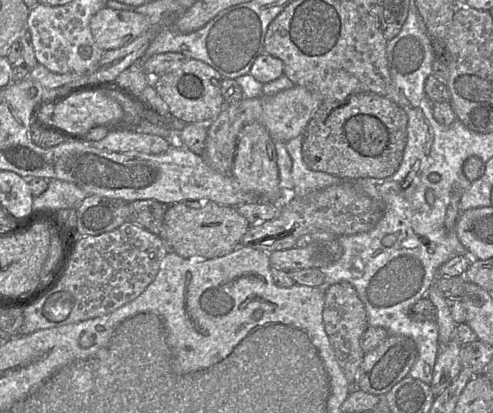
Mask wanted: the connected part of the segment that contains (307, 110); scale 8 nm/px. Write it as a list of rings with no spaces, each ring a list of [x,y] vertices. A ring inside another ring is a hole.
[[[294,86],[271,96],[244,98],[234,104],[225,105],[221,113],[208,123],[205,148],[201,156],[215,171],[230,174],[235,158],[238,136],[248,124],[263,125],[273,142],[287,143],[293,138],[303,136],[311,118],[321,106],[323,99],[305,87]]]

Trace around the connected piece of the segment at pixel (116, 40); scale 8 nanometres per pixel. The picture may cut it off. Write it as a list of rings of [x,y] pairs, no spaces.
[[[109,7],[101,8],[90,21],[94,41],[103,51],[121,48],[151,28],[149,17]]]

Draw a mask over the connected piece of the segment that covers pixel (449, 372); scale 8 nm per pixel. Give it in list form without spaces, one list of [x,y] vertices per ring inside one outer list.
[[[457,338],[439,345],[430,384],[435,397],[439,396],[460,373],[462,369],[460,361],[461,346]]]

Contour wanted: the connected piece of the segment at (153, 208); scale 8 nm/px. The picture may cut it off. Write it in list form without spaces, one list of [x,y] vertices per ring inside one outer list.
[[[136,200],[128,203],[128,221],[164,238],[164,215],[170,205],[156,200]]]

